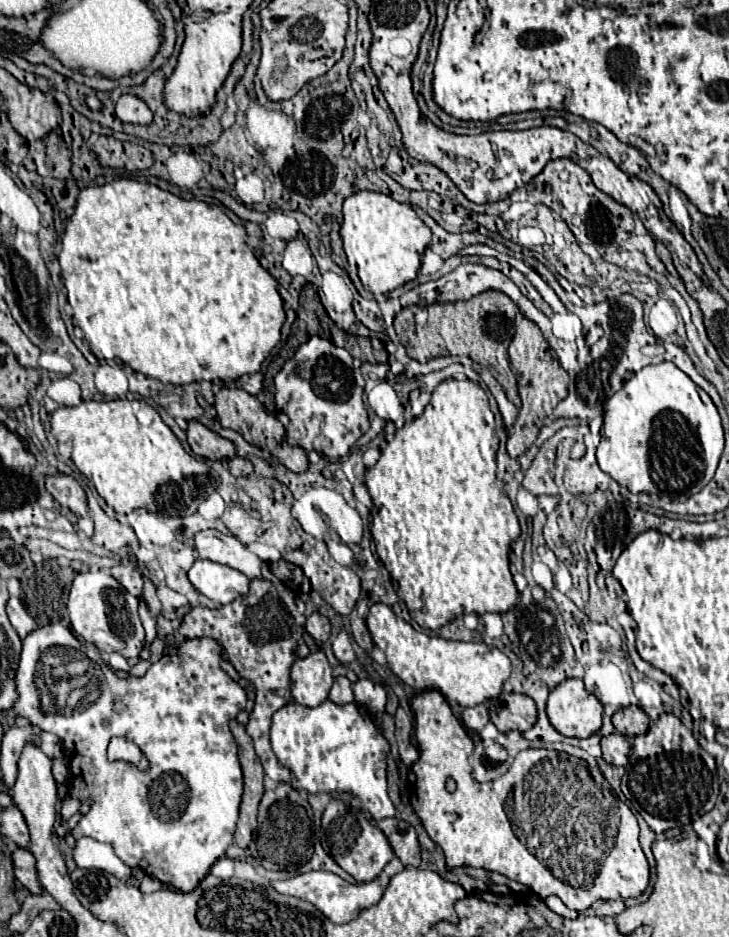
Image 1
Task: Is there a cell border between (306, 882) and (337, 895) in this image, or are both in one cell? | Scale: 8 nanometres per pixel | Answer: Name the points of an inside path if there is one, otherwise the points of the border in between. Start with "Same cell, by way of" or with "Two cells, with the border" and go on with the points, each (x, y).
Same cell, by way of (322, 879)

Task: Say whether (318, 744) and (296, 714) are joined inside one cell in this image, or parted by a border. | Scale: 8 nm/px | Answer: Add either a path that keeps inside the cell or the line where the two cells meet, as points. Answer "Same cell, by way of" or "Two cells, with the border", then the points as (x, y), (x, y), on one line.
Same cell, by way of (304, 730)

